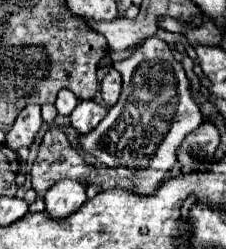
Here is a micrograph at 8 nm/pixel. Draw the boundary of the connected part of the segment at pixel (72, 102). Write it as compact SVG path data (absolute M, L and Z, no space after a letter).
M60 90L58 92L58 98L56 98L56 108L58 108L58 114L62 116L70 116L72 110L78 106L78 98L70 92L70 90Z

